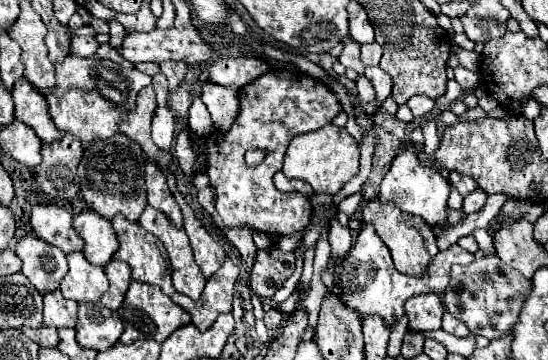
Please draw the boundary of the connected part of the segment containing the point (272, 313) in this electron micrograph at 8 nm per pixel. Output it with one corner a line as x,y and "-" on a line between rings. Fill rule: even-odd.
271,308
269,312
265,312
265,326
267,326
267,330
275,330
275,328
279,328
281,326
281,322
283,322
283,314
279,312
279,310
275,310
275,308

